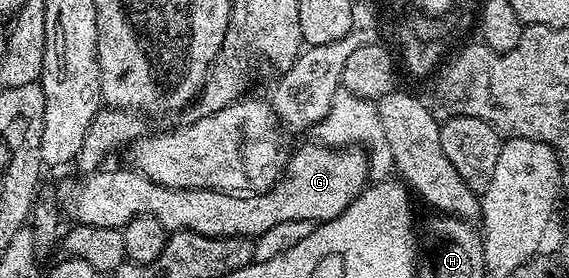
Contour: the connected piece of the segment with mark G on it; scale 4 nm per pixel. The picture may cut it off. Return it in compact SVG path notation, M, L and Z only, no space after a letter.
M318 141L305 143L297 152L288 156L285 173L273 186L265 191L252 193L234 193L232 191L212 191L211 189L171 189L167 185L159 185L142 175L136 169L129 171L105 171L98 169L82 183L65 183L58 189L61 198L59 207L73 218L74 224L95 225L96 227L125 228L132 219L140 215L153 215L159 225L163 225L166 232L194 231L203 233L207 237L220 239L235 239L238 237L256 237L267 233L274 225L283 221L311 221L314 225L325 223L329 219L339 217L351 201L365 190L370 182L368 157L359 146L328 147Z

